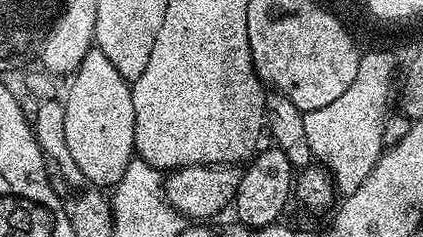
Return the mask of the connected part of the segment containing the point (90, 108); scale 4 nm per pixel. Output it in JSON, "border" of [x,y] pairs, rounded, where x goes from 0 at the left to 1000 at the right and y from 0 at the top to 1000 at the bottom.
{"border":[[[225,198],[203,224],[163,342],[165,367],[147,439],[156,612],[170,675],[189,713],[206,776],[239,797],[267,793],[286,764],[288,738],[298,730],[298,705],[319,658],[317,426],[310,354],[279,312],[260,249]]]}

